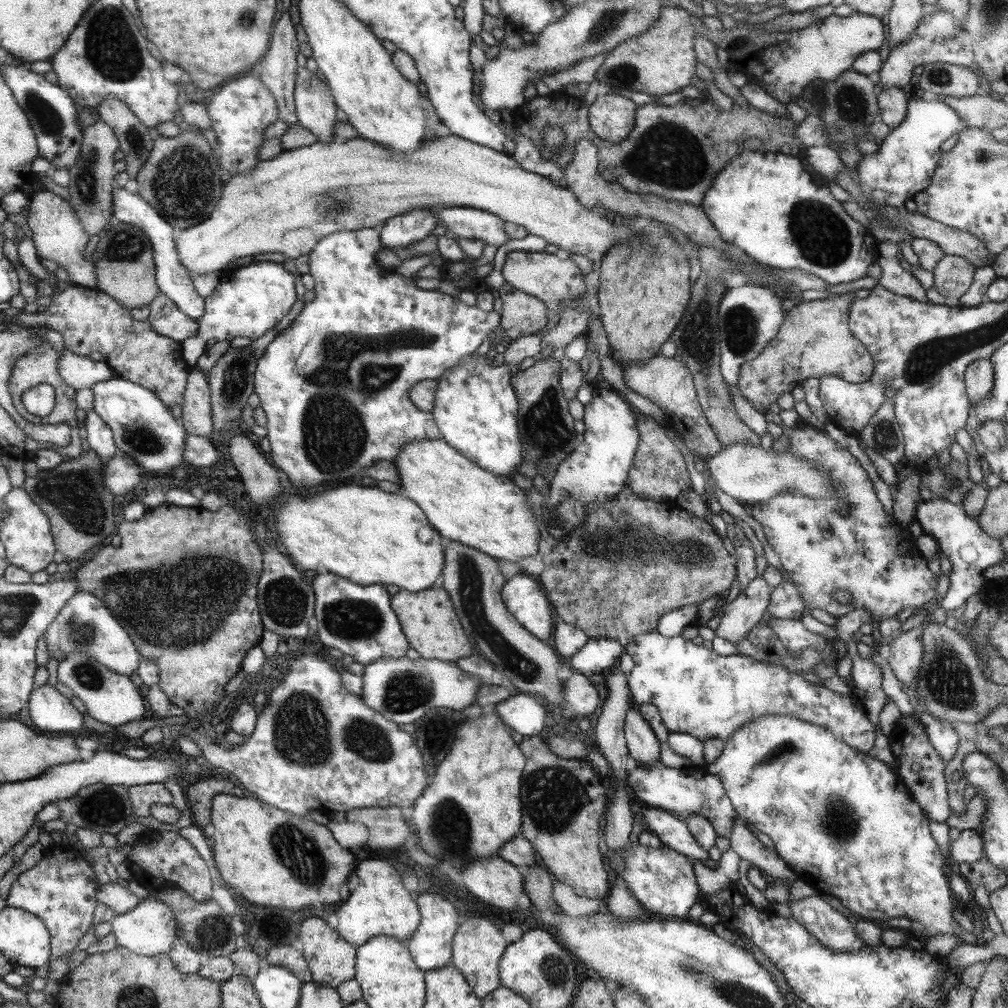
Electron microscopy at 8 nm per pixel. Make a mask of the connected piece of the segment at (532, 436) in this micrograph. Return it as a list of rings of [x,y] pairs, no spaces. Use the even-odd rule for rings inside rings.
[[[537,357],[534,365],[511,375],[509,384],[517,399],[516,421],[522,460],[535,464],[536,474],[547,474],[551,480],[557,465],[578,445],[573,418],[567,411],[567,400],[559,386],[559,363],[552,357]]]

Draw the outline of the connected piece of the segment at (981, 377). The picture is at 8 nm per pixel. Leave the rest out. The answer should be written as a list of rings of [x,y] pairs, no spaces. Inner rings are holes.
[[[988,358],[975,359],[965,367],[965,390],[972,403],[988,395],[993,384],[992,364]]]

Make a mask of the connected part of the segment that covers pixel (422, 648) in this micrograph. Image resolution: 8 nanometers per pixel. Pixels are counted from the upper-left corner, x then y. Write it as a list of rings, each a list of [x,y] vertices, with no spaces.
[[[441,588],[421,590],[419,593],[399,589],[393,595],[392,609],[411,648],[419,653],[419,658],[454,663],[471,654],[471,644],[459,626],[459,616],[455,608],[451,608],[451,600]]]

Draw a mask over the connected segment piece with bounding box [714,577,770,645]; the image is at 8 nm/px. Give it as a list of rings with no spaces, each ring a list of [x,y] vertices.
[[[762,578],[751,580],[745,591],[724,606],[724,613],[714,636],[719,636],[731,644],[737,644],[746,638],[746,634],[760,620],[767,609],[770,589]]]

